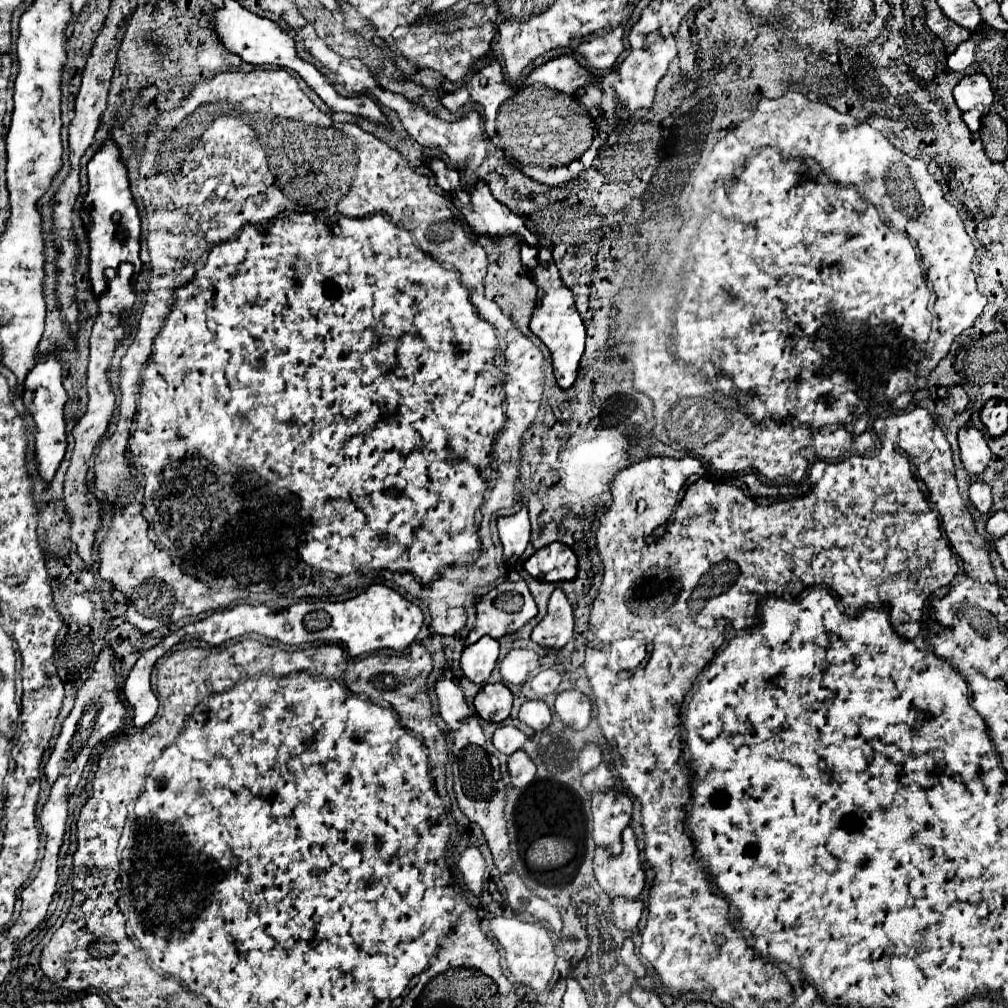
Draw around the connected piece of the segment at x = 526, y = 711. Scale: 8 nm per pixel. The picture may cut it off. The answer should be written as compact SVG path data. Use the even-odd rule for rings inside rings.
M527 701L521 705L519 721L529 725L533 731L545 731L551 723L551 711L543 701Z

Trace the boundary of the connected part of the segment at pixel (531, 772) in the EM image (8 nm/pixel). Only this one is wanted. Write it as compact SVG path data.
M515 751L509 757L507 769L509 769L509 777L511 777L511 787L525 787L535 777L535 765L527 757L525 751Z

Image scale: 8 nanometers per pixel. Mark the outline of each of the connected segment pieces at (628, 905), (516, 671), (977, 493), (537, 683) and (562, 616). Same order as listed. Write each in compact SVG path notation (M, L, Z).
M619 897L613 901L613 923L621 931L633 931L641 919L641 913L643 913L643 901L641 899L625 901Z
M513 649L499 665L503 683L519 685L537 669L537 653L529 649Z
M973 483L969 487L969 499L981 515L987 515L991 509L991 487L987 483Z
M545 669L533 677L531 689L535 695L549 695L549 693L555 693L559 683L561 683L559 673L555 669Z
M555 589L547 615L539 621L539 625L531 633L531 641L547 649L561 649L573 637L573 609L561 589Z

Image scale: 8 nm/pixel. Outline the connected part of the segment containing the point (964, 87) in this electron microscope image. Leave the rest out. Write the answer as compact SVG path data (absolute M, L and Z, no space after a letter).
M983 73L963 77L953 89L953 95L955 95L957 107L961 109L963 121L973 133L977 133L981 127L983 115L987 115L993 105L993 91L991 91L989 79Z

